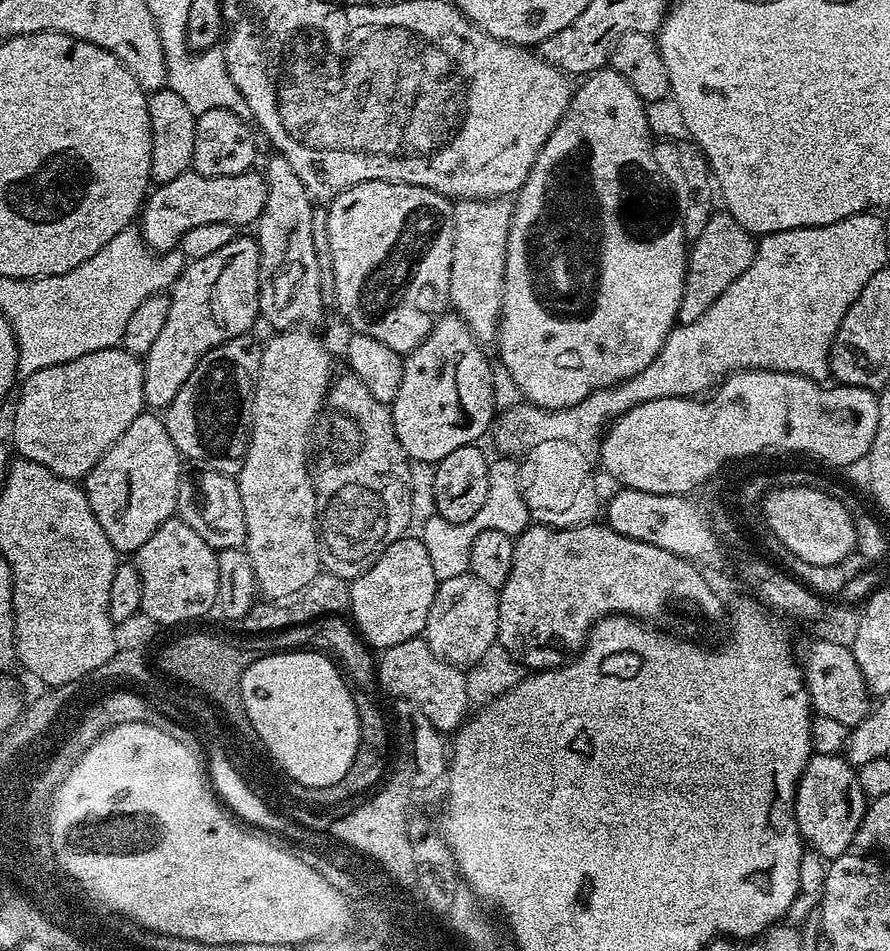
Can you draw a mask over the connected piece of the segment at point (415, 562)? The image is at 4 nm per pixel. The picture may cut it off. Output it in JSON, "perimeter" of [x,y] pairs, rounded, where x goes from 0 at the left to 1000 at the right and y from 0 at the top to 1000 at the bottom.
{"perimeter":[[[463,562],[451,564],[448,568],[434,574],[434,578],[412,594],[404,606],[394,611],[393,648],[400,664],[422,683],[447,679],[447,675],[469,672],[475,666],[481,653],[483,633],[488,633],[491,613],[488,595],[483,591],[483,583],[479,583],[475,568]]]}

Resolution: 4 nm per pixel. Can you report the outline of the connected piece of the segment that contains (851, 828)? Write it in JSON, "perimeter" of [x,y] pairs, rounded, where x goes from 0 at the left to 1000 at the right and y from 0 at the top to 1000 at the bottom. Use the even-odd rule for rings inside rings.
{"perimeter":[[[913,793],[894,824],[894,868],[902,886],[927,906],[942,903],[961,889],[964,869],[978,844],[962,817],[963,809],[947,794]]]}

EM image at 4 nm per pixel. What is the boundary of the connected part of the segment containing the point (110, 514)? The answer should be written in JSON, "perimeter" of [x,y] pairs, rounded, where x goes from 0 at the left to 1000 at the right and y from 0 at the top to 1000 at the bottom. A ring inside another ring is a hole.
{"perimeter":[[[163,431],[155,440],[151,440],[151,444],[146,444],[146,448],[142,448],[142,456],[137,456],[137,461],[133,461],[133,465],[128,465],[119,477],[115,477],[115,482],[94,502],[92,512],[99,522],[101,536],[106,536],[110,553],[119,557],[119,566],[124,566],[131,581],[152,583],[162,573],[164,566],[169,566],[178,553],[182,553],[182,549],[194,546],[204,499],[202,487],[202,474],[196,469],[183,441],[174,432]]]}

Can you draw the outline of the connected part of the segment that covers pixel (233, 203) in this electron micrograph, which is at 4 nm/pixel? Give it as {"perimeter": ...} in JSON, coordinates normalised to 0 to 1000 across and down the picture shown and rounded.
{"perimeter":[[[212,179],[170,199],[169,205],[161,211],[155,239],[162,248],[162,256],[172,266],[189,267],[201,258],[204,246],[209,246],[209,242],[218,242],[218,238],[249,233],[270,242],[273,236],[287,237],[299,217],[300,203],[301,190],[292,179],[280,179],[262,185],[228,185]]]}

